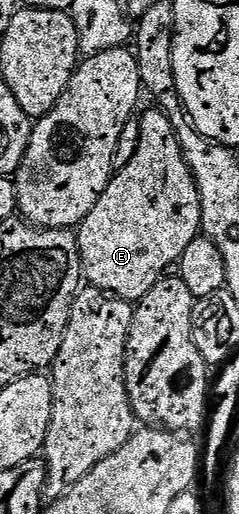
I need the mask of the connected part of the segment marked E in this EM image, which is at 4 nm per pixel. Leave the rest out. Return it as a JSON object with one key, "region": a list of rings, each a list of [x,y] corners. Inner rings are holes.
{"region":[[[152,106],[149,112],[142,112],[138,116],[140,137],[134,158],[113,175],[94,210],[90,210],[78,225],[83,279],[91,287],[129,302],[138,302],[159,280],[164,279],[171,269],[168,267],[179,262],[186,246],[190,246],[190,242],[194,242],[202,232],[198,186],[176,137],[176,127],[159,107]]]}

